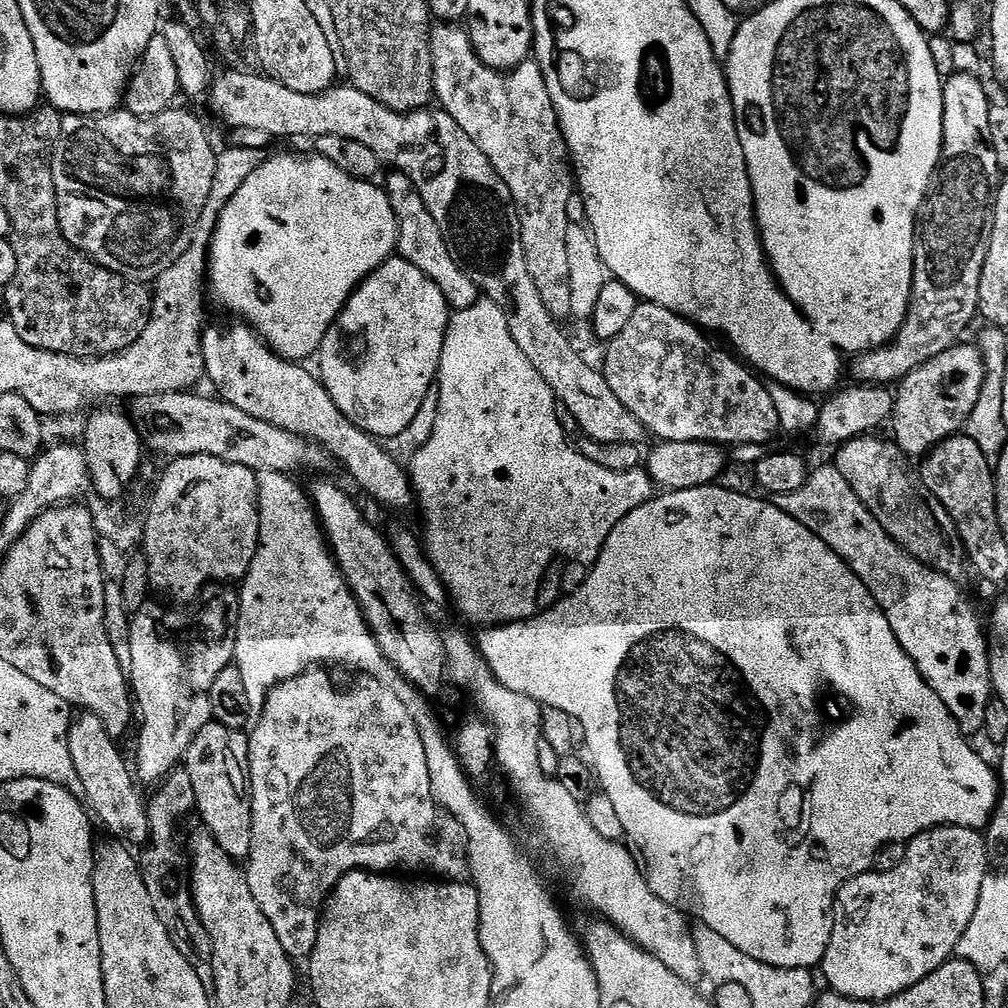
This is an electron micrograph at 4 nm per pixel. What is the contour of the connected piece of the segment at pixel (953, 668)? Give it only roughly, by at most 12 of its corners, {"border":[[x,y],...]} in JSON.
{"border":[[835,466],[775,497],[870,590],[966,734],[994,699],[957,581],[882,530]]}

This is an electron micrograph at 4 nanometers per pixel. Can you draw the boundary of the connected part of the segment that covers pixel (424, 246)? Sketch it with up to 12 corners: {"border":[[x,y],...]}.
{"border":[[393,171],[386,191],[399,259],[442,290],[449,309],[480,287],[450,254],[414,182]]}

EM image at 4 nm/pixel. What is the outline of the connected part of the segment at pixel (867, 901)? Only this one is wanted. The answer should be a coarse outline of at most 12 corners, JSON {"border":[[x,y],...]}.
{"border":[[932,826],[836,893],[822,971],[889,1000],[953,959],[990,875]]}

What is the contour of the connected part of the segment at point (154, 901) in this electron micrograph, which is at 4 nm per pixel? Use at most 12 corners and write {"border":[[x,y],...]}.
{"border":[[188,769],[147,801],[142,882],[170,942],[200,966],[212,943],[180,881],[176,827],[193,815]]}

